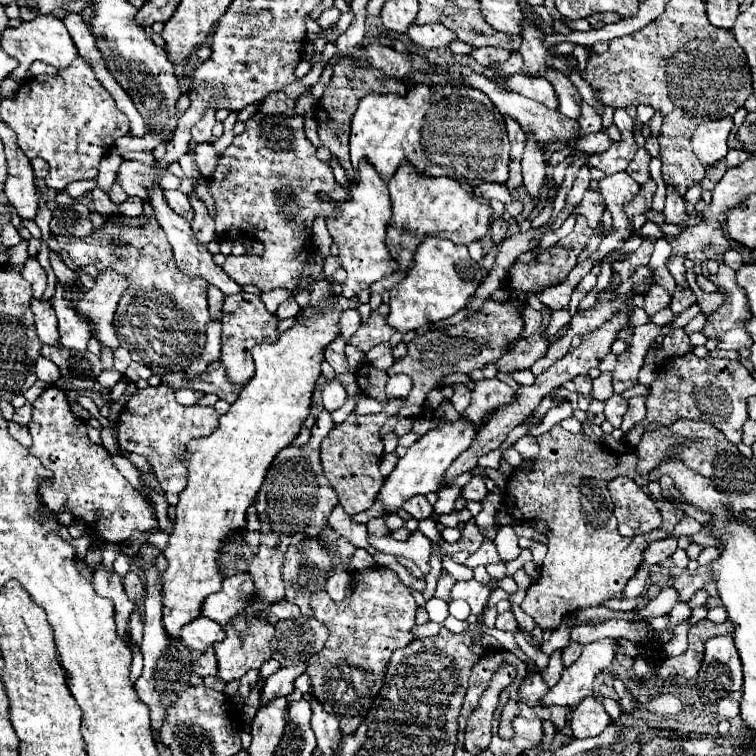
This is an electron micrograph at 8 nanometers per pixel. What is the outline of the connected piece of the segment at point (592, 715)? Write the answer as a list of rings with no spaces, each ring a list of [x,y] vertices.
[[[595,697],[583,699],[571,713],[571,731],[577,739],[597,737],[609,723],[611,717]]]

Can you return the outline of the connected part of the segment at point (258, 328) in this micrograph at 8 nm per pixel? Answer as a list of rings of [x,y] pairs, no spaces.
[[[251,293],[225,295],[223,305],[223,329],[221,329],[221,363],[227,369],[227,375],[233,383],[247,383],[255,375],[255,363],[251,357],[251,349],[259,343],[275,343],[277,341],[277,317],[271,315],[263,301]]]

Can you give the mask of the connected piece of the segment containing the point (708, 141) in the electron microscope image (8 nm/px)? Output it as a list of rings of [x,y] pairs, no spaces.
[[[719,119],[719,121],[707,121],[697,127],[697,131],[691,137],[691,147],[697,159],[703,165],[711,165],[715,161],[725,159],[727,155],[727,137],[733,129],[733,119]]]

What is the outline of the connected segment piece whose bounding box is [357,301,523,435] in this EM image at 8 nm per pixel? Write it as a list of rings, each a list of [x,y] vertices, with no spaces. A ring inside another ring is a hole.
[[[485,301],[485,305],[473,317],[467,317],[463,323],[457,323],[447,329],[427,331],[425,335],[417,335],[407,345],[407,355],[401,361],[395,361],[389,371],[377,371],[371,365],[363,365],[357,373],[359,389],[377,401],[385,401],[385,383],[391,375],[407,373],[409,377],[413,377],[413,389],[411,389],[405,405],[399,409],[399,413],[395,417],[389,419],[391,423],[385,423],[381,427],[381,435],[393,431],[395,421],[399,421],[401,417],[417,419],[423,413],[423,403],[427,399],[427,393],[431,389],[435,389],[437,381],[441,381],[443,377],[447,377],[455,371],[469,373],[473,369],[483,369],[487,363],[495,363],[521,337],[521,333],[523,333],[523,321],[521,321],[519,309],[497,303],[497,301]]]

